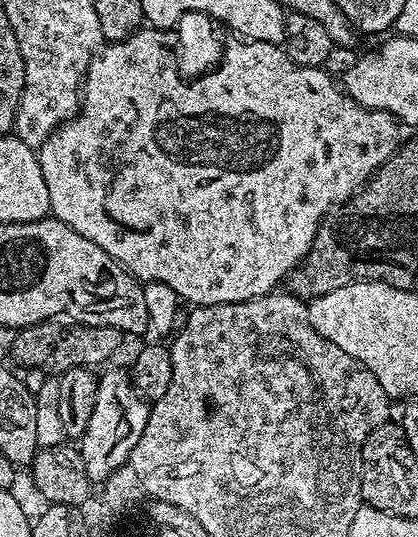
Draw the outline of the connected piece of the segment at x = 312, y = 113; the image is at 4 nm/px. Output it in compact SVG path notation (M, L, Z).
M139 28L130 34L124 40L119 42L106 42L95 53L93 60L88 64L86 69L86 79L82 81L80 91L80 105L78 113L74 117L65 122L63 126L58 127L52 136L48 136L48 140L44 145L37 147L36 153L38 163L44 172L44 184L48 184L48 200L50 201L50 214L53 217L59 218L64 224L68 224L68 228L72 228L76 232L80 232L80 236L84 236L84 240L92 240L92 244L96 244L100 248L104 248L104 252L108 252L108 256L112 256L118 262L122 263L135 278L143 283L148 282L163 282L168 284L168 288L172 288L177 292L179 299L183 303L190 302L191 307L196 306L211 306L212 304L232 304L233 302L243 302L252 298L259 298L265 294L275 293L279 289L278 286L287 281L290 277L291 270L302 263L306 258L306 253L309 252L311 244L314 242L314 236L318 231L318 226L322 223L322 219L327 214L333 211L334 207L346 202L349 198L353 198L356 191L367 180L370 179L379 168L381 168L388 159L393 156L394 151L400 145L398 139L398 130L400 131L400 123L398 119L393 118L388 112L383 110L365 110L356 100L352 100L352 96L347 94L341 85L338 86L333 77L327 74L325 69L317 66L301 66L296 64L288 57L285 49L281 45L272 42L251 42L249 40L234 40L238 42L227 41L224 46L224 57L219 61L218 65L213 70L209 71L214 78L214 84L195 84L193 80L187 80L182 77L181 80L168 80L168 66L156 66L156 29Z

